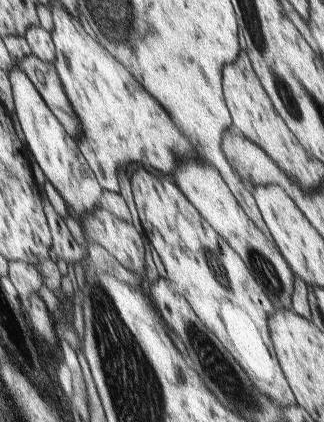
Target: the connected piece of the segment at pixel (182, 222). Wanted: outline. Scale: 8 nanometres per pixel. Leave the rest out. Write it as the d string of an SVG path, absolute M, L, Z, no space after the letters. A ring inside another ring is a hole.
M137 166L129 171L128 177L143 234L159 256L172 290L186 298L198 319L239 363L260 393L280 405L295 405L268 335L266 322L275 310L271 301L239 256L213 232L213 227L203 220L186 195L155 173ZM215 272L221 272L219 278Z

